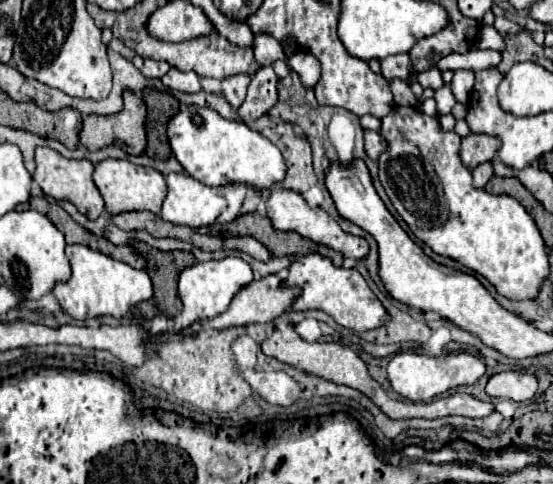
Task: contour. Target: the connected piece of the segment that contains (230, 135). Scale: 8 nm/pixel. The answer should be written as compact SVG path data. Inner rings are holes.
M184 106L168 120L166 134L176 160L192 178L200 180L202 184L222 186L228 182L246 182L254 184L258 190L264 190L272 184L278 184L286 174L282 152L266 136L250 130L244 122L222 118L210 108Z

